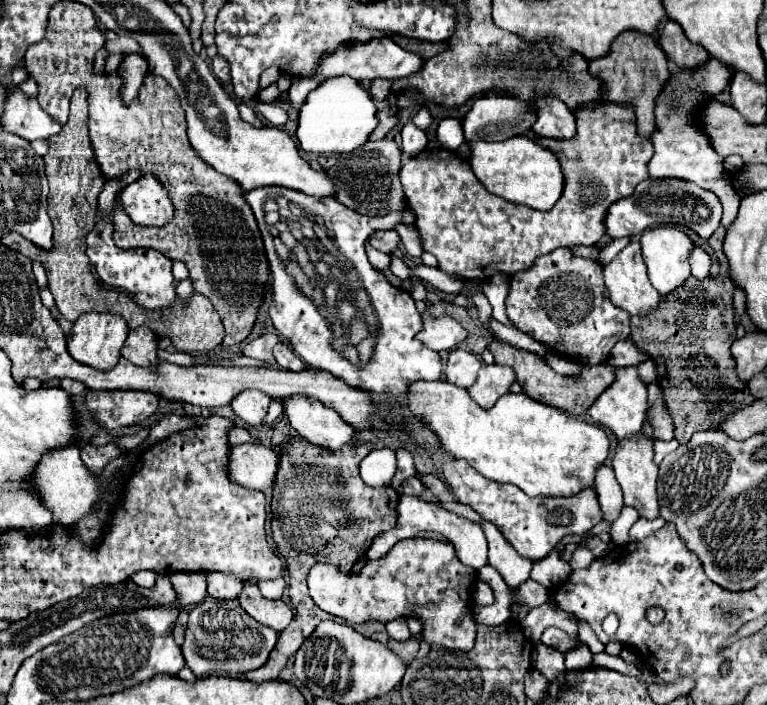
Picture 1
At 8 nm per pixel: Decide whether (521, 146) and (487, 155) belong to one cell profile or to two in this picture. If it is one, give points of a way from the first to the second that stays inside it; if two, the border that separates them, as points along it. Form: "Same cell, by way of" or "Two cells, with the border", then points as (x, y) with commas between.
Same cell, by way of (503, 151)

